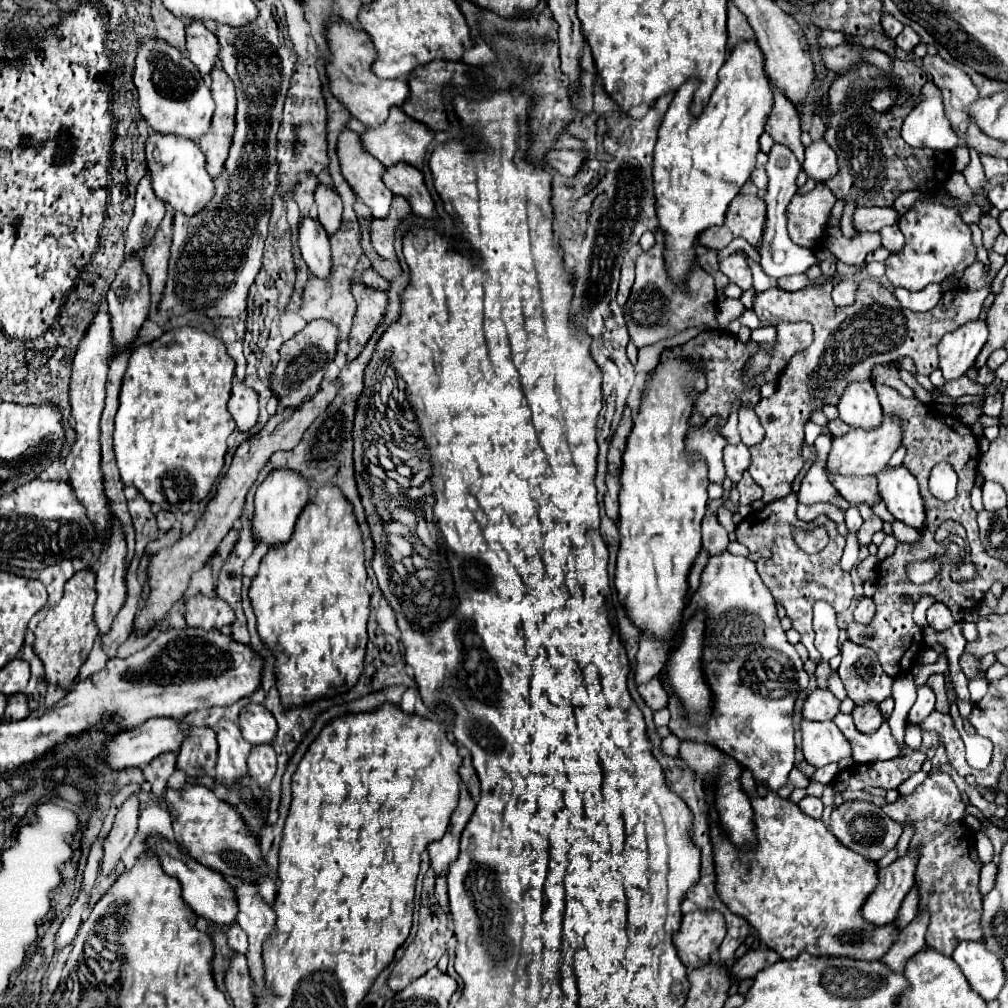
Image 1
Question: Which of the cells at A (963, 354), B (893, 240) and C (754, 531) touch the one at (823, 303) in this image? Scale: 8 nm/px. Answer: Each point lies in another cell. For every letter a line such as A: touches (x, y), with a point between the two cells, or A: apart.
A: touches (947, 333)
B: apart
C: touches (778, 498)

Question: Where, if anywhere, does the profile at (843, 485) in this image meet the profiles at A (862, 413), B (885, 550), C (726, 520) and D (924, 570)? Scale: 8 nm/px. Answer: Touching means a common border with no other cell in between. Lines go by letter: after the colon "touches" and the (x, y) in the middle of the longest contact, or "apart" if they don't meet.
A: apart
B: apart
C: apart
D: apart

